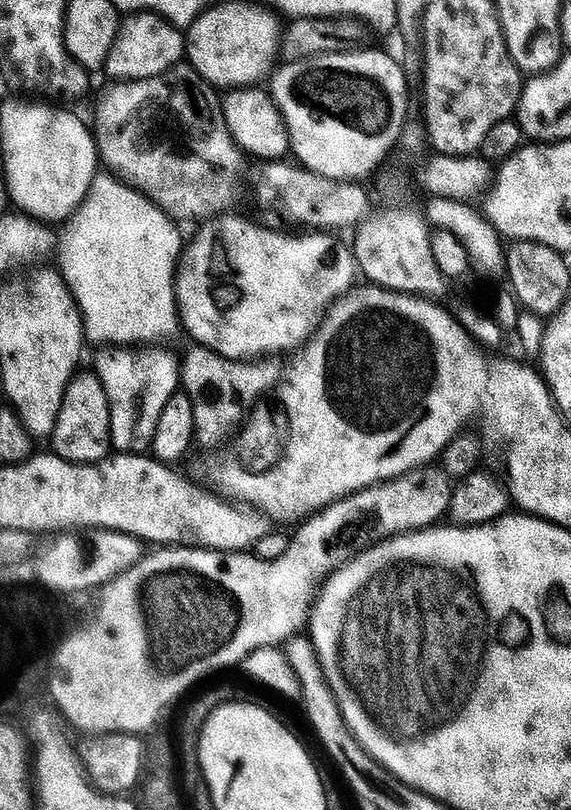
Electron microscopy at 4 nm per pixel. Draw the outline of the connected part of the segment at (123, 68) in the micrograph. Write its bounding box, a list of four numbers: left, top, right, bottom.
[106,12,186,82]

